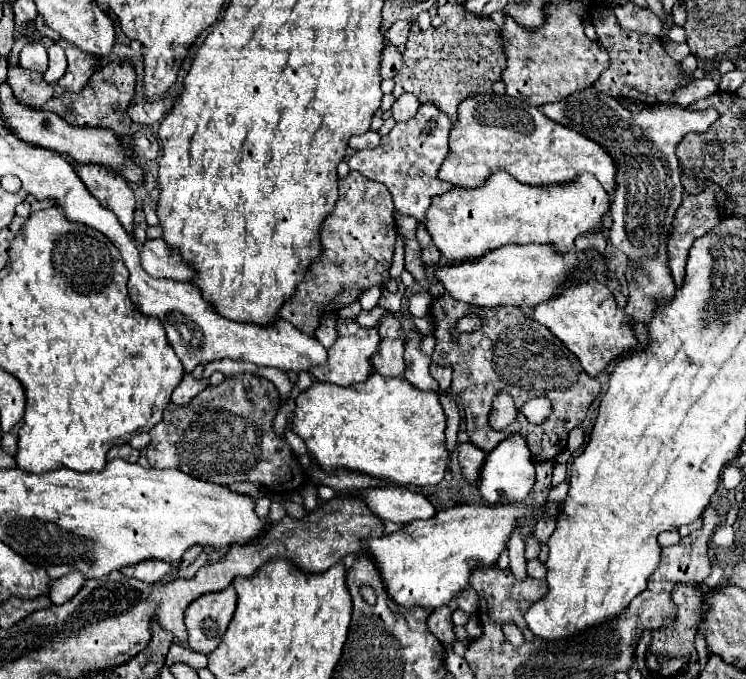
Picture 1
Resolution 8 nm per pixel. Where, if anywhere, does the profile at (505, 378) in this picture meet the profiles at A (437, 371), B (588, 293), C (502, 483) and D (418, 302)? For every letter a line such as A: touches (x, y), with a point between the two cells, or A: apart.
A: touches (446, 366)
B: touches (565, 347)
C: touches (522, 438)
D: touches (429, 306)

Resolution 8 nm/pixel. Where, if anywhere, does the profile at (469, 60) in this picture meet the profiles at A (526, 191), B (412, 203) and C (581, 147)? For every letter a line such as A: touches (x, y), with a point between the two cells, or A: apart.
A: apart
B: touches (439, 109)
C: touches (465, 99)

